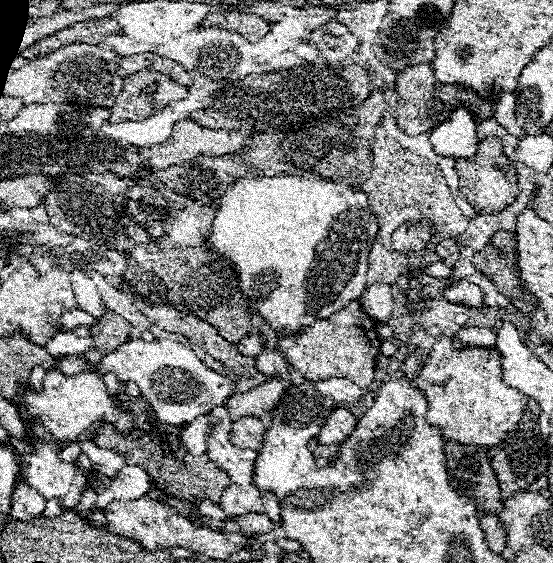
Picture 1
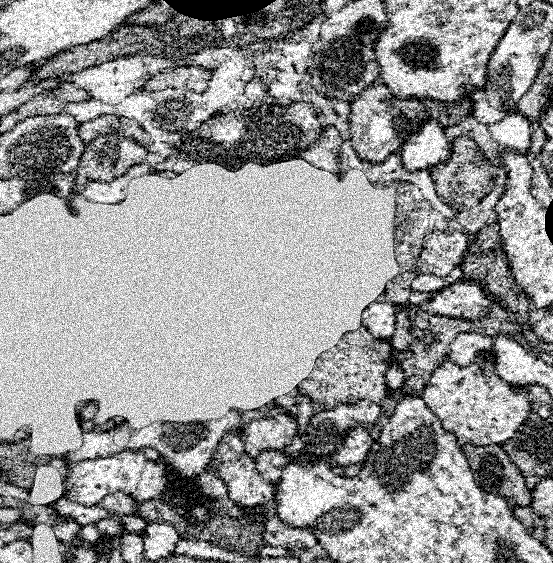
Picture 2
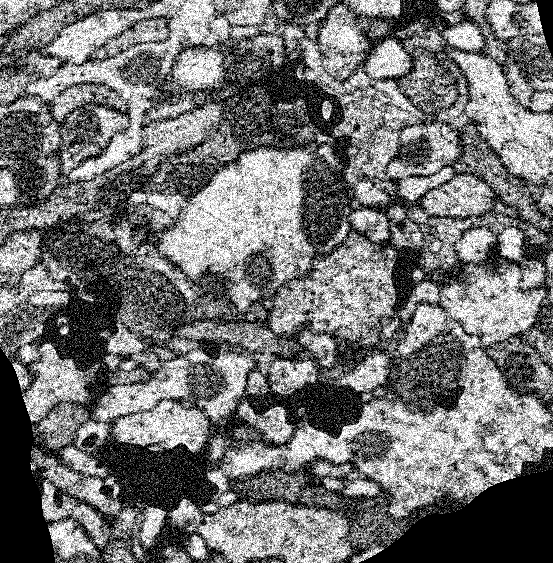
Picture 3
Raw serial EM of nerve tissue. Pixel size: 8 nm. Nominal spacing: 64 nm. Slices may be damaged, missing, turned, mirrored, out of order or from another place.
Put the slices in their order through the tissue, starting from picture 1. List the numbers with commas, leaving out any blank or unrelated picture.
1, 2, 3

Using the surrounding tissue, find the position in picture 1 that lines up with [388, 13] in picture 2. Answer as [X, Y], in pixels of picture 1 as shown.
[449, 7]

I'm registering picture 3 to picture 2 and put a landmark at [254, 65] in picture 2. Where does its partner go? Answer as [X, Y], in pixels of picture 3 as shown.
[217, 0]

